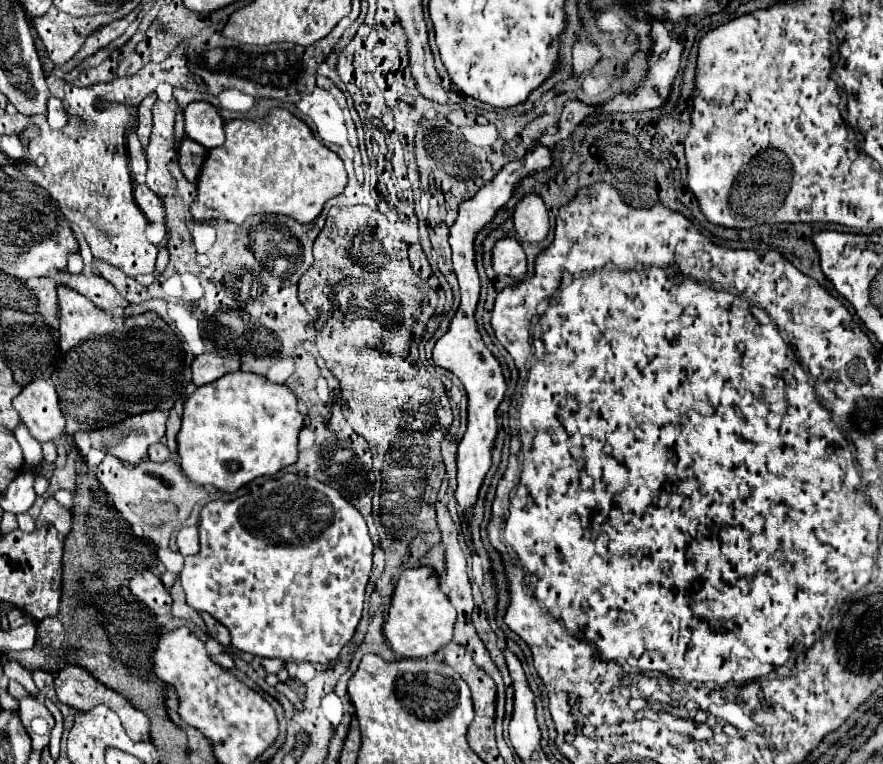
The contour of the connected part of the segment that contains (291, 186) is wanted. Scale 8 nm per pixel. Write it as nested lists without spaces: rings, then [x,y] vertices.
[[[274,107],[262,119],[232,119],[224,123],[226,141],[224,145],[210,149],[204,165],[200,169],[200,177],[196,183],[198,197],[190,205],[190,213],[196,221],[210,219],[226,219],[240,225],[246,217],[256,213],[272,213],[272,215],[288,215],[300,223],[312,223],[320,213],[328,199],[340,195],[346,187],[346,171],[342,159],[330,151],[324,143],[320,143],[312,129],[294,117],[288,109]]]

